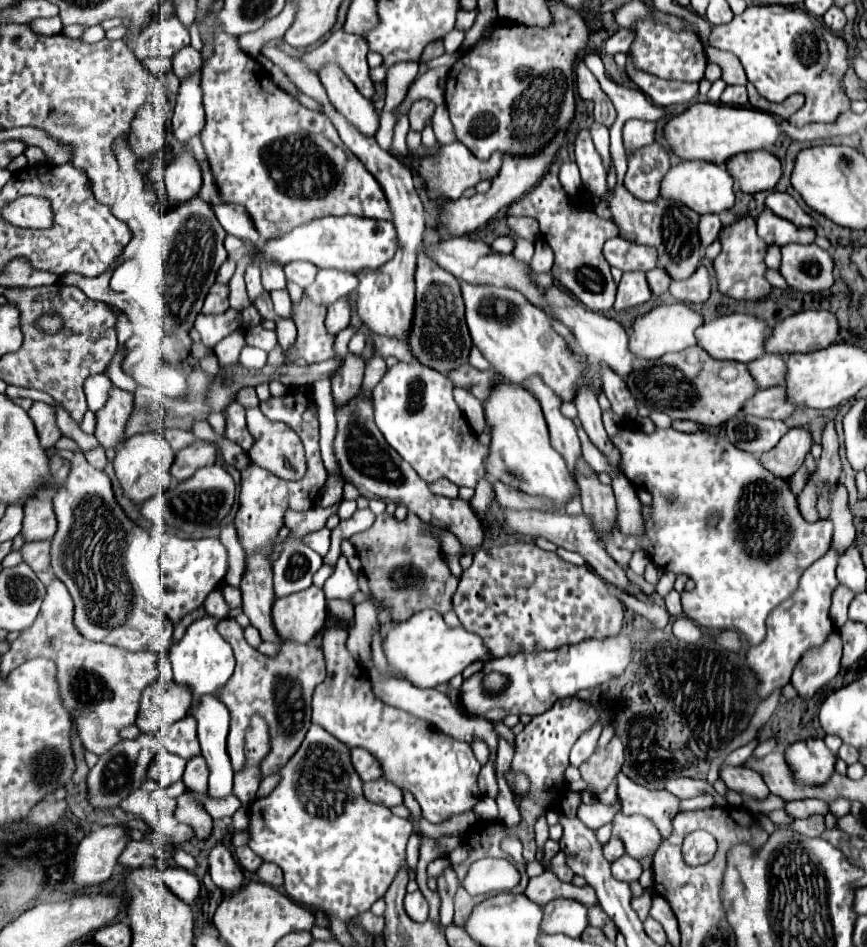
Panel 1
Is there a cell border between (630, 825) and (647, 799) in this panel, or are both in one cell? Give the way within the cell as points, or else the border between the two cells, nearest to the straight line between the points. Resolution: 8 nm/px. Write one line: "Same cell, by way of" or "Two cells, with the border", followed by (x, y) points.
Two cells, with the border (621, 811), (622, 814), (642, 815), (648, 818), (648, 820), (651, 820), (656, 825), (656, 828), (658, 828), (663, 840)

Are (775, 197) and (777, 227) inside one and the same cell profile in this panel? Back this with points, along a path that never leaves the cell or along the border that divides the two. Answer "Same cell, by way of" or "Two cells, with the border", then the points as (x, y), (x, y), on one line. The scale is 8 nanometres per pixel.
Two cells, with the border (765, 207), (768, 207), (776, 216), (789, 220), (792, 224), (799, 227), (810, 227), (817, 231), (817, 233)

